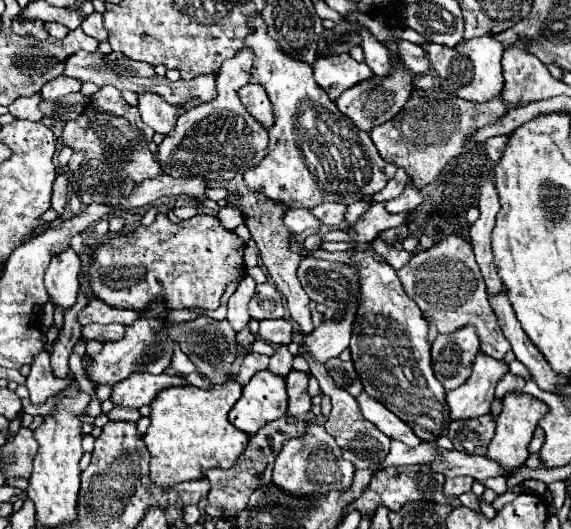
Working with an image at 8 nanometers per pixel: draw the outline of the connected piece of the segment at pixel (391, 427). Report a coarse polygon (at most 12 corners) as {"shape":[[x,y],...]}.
{"shape":[[366,392],[358,396],[364,418],[388,438],[410,448],[418,436]]}

